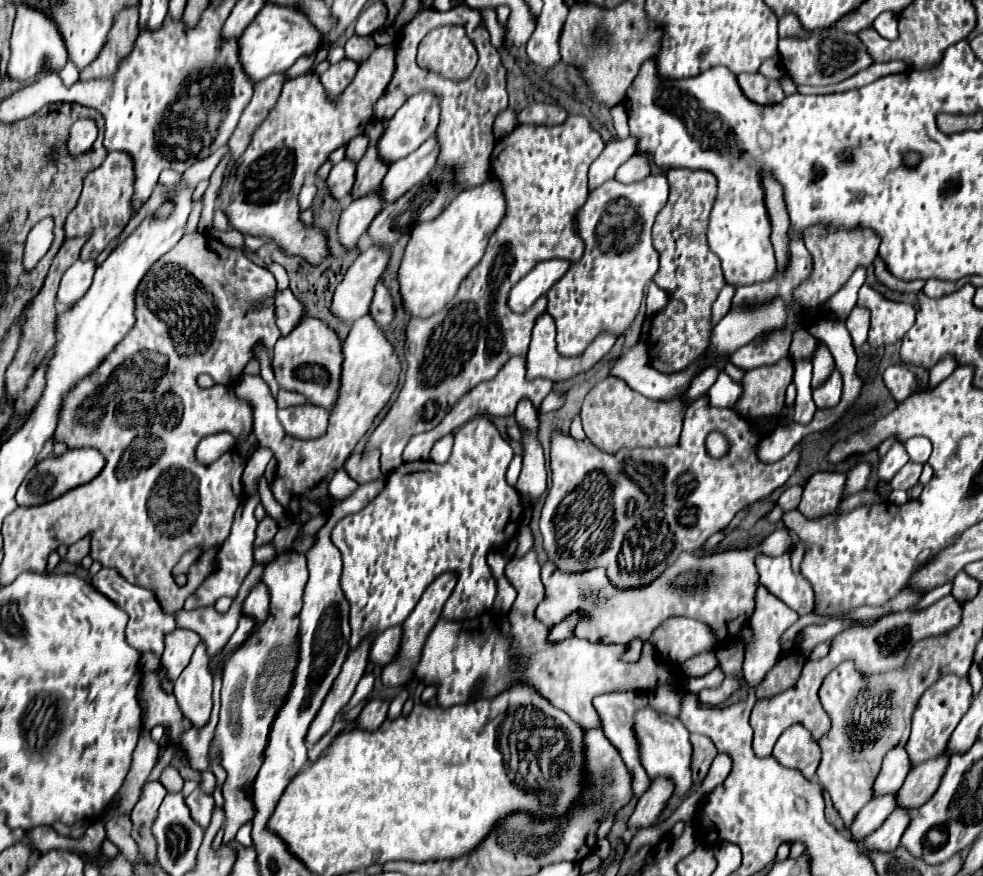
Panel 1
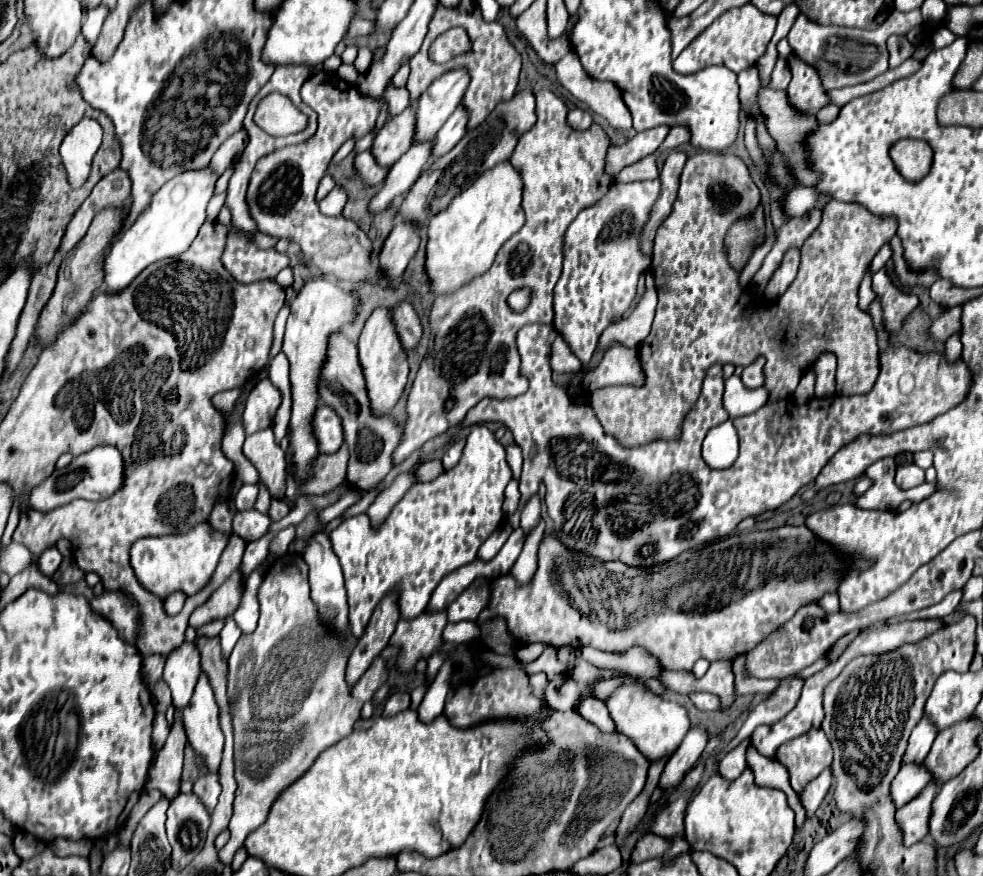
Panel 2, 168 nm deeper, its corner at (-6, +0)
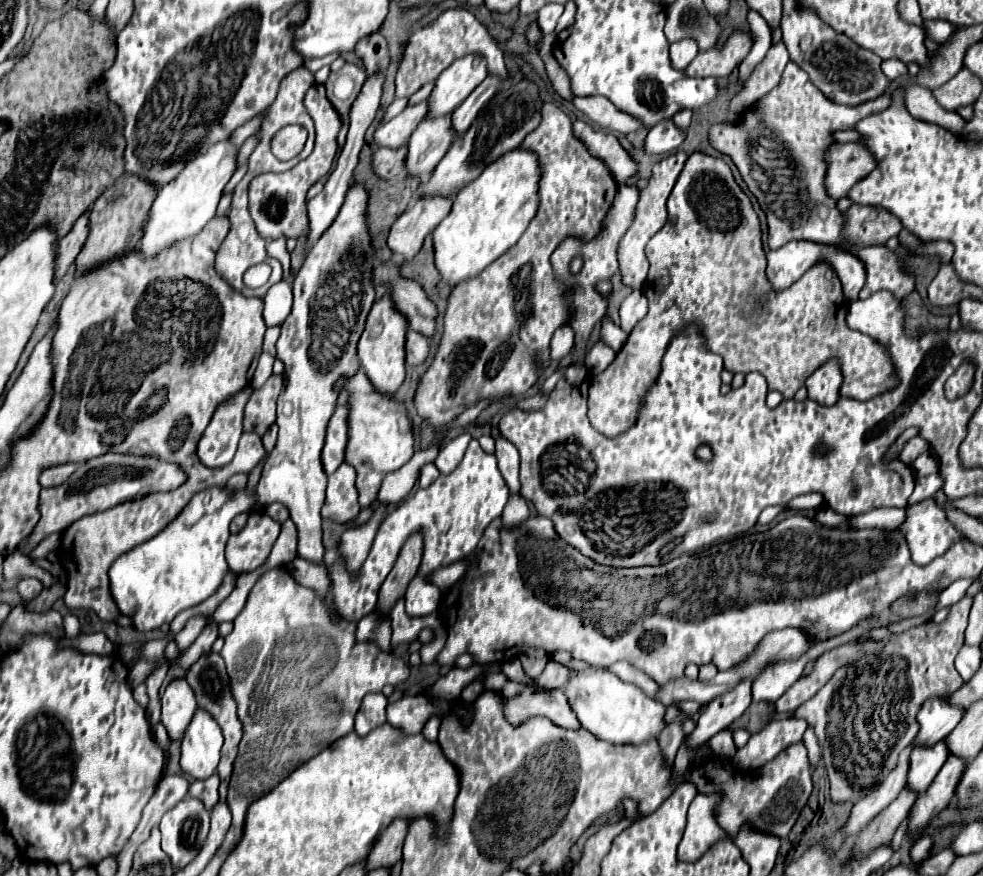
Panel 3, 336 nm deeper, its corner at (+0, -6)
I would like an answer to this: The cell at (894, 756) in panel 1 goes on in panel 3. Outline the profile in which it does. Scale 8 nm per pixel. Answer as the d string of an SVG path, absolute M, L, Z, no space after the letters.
M944 697L928 699L918 713L920 731L914 737L914 745L918 747L918 743L938 743L938 739L944 739L956 727L960 717L962 709L948 705Z

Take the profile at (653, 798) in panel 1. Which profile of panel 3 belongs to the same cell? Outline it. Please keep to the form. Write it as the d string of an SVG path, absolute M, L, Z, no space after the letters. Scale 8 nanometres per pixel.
M746 679L746 681L738 683L726 695L720 695L720 697L712 699L708 703L706 711L696 721L694 731L686 737L686 745L690 749L696 749L704 741L708 741L712 735L716 735L718 731L726 729L734 719L738 719L746 711L750 701L752 701L750 685L752 685L750 679Z

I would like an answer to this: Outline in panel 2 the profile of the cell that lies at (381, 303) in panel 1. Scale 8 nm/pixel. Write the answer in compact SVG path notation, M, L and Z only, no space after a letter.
M400 303L396 309L392 309L394 321L396 321L396 331L400 335L400 341L406 349L416 349L422 337L422 323L412 309L410 303Z

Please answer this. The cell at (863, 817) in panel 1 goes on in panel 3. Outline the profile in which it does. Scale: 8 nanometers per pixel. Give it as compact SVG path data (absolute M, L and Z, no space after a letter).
M938 741L934 747L914 747L910 755L910 771L906 775L906 787L918 793L926 791L948 755L950 753L944 741Z

